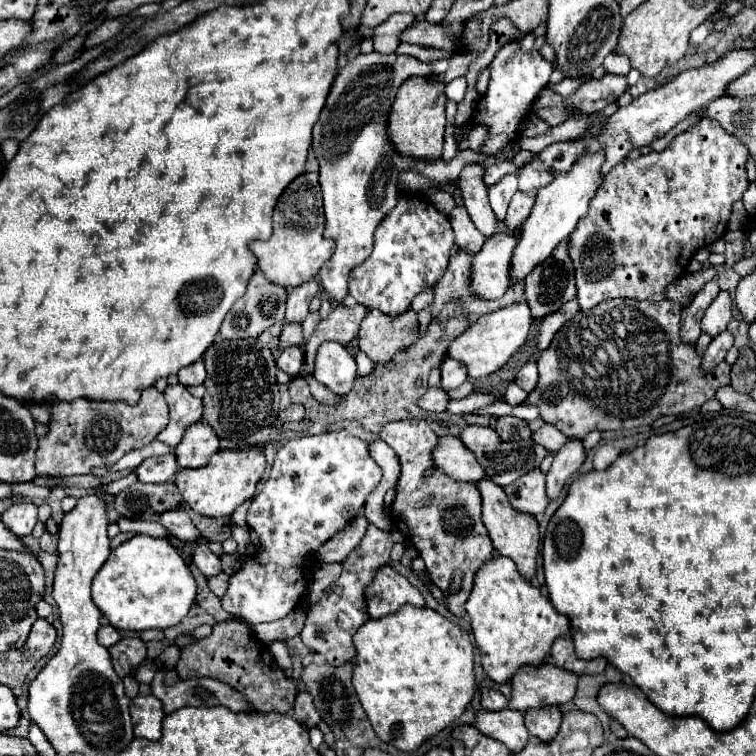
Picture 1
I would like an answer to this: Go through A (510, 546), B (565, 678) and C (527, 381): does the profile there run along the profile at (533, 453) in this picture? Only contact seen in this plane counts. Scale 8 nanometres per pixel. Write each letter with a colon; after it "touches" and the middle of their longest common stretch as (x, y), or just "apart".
A: touches (495, 482)
B: apart
C: apart

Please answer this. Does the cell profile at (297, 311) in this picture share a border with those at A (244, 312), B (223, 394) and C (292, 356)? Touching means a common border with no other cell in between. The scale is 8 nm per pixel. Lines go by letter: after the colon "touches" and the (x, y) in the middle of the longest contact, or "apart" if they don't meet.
A: touches (285, 306)
B: apart
C: apart

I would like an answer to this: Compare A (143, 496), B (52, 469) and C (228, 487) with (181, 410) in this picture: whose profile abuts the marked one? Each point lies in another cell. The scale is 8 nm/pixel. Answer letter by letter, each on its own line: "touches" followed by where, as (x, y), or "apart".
A: apart
B: touches (168, 414)
C: apart

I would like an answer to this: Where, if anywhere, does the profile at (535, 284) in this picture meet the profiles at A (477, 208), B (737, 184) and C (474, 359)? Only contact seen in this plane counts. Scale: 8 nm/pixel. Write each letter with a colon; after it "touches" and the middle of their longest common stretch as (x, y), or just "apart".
A: apart
B: touches (573, 267)
C: touches (530, 310)

